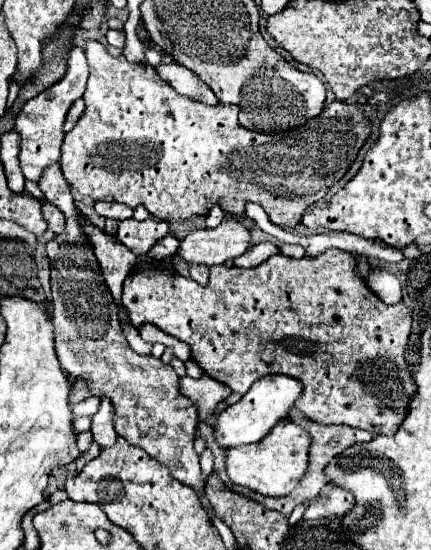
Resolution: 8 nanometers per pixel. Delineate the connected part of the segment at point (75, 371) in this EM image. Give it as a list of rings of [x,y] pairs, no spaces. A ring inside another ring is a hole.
[[[51,165],[45,169],[39,187],[45,199],[65,215],[65,229],[47,243],[47,255],[51,261],[53,323],[57,327],[57,357],[63,369],[73,377],[85,379],[93,395],[105,395],[111,399],[115,407],[117,435],[143,447],[151,457],[163,463],[177,481],[191,487],[197,497],[203,499],[205,481],[199,467],[199,455],[193,449],[197,427],[195,405],[181,395],[179,375],[171,365],[151,355],[141,357],[129,349],[119,321],[119,307],[105,285],[97,257],[93,257],[93,245],[89,245],[85,229],[81,229],[81,219],[85,219],[85,215],[75,207],[61,167]]]

